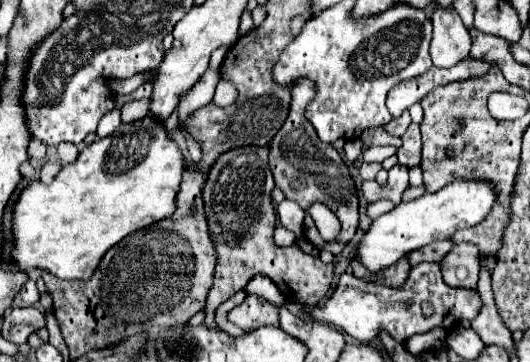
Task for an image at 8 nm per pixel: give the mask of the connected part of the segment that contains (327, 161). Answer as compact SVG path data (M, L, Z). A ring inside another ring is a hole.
M297 80L297 86L293 86L289 120L285 120L285 126L275 134L275 138L269 144L271 148L269 166L273 170L275 186L283 190L285 198L295 200L303 210L307 210L307 206L311 206L313 202L323 202L337 214L337 218L341 220L341 234L333 244L323 242L311 216L305 216L305 238L319 250L339 254L357 232L359 200L355 194L355 184L351 180L349 168L341 160L339 152L331 144L321 142L317 130L309 124L309 120L305 120L305 108L309 106L309 100L313 100L313 96L317 96L317 84L313 84L313 80Z

